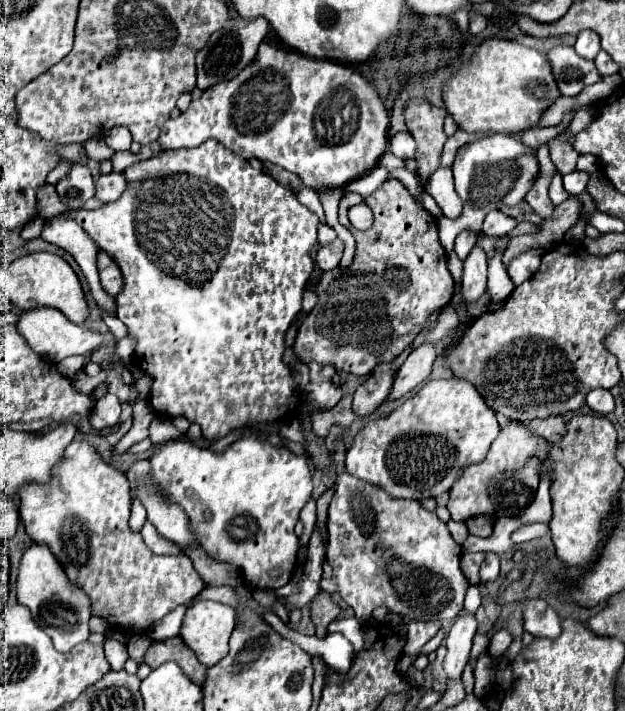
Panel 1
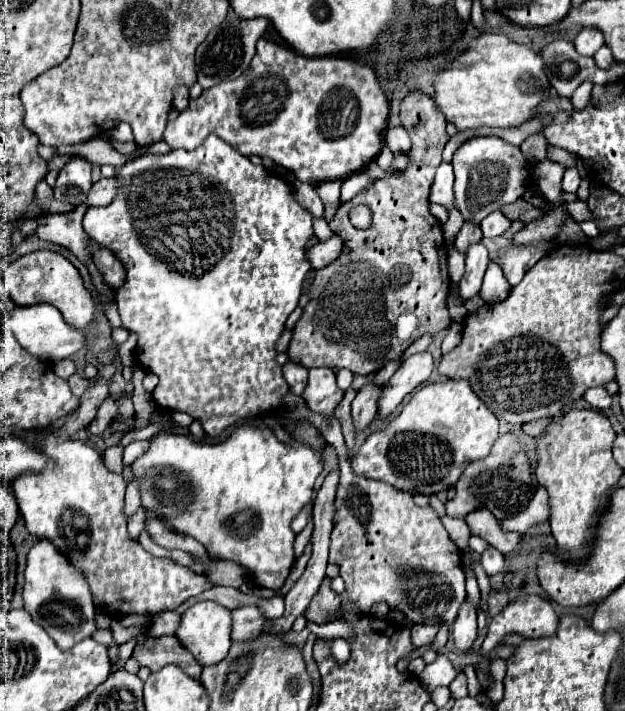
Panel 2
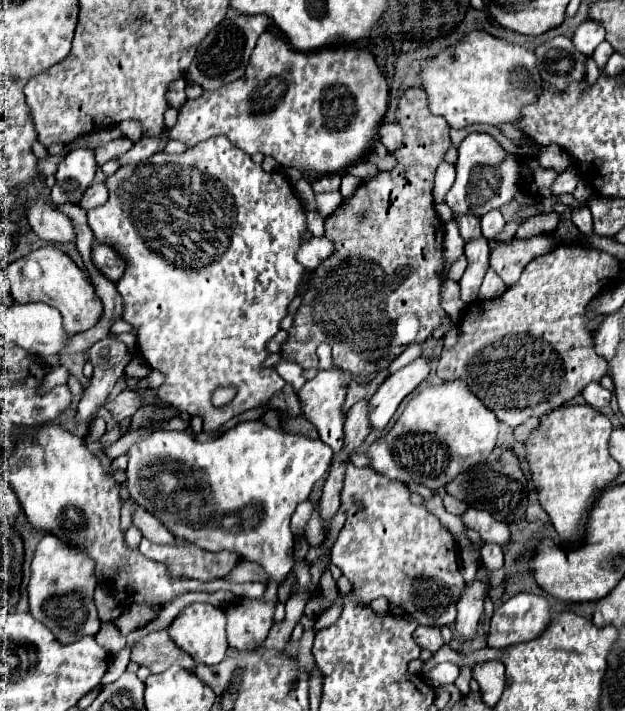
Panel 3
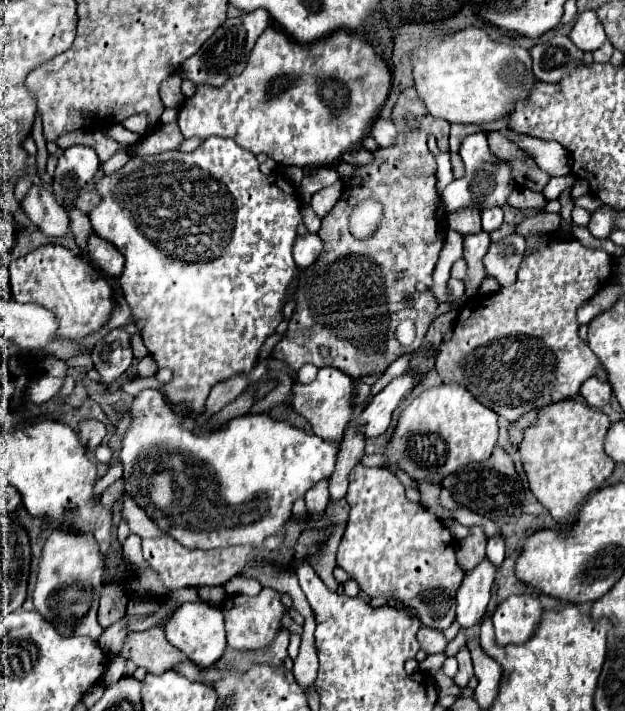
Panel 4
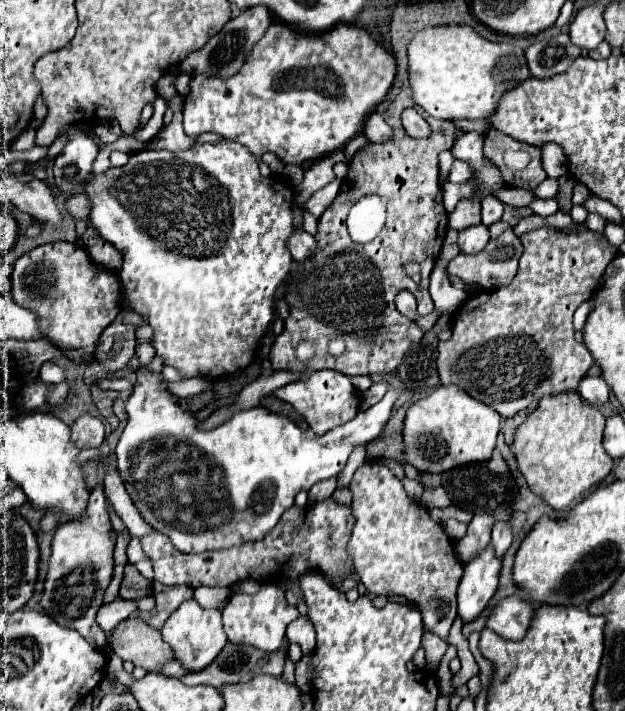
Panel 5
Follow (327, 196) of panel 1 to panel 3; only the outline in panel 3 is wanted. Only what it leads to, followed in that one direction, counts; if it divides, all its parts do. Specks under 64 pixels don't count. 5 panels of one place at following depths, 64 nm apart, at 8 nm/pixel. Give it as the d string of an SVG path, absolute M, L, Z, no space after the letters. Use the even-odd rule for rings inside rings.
M332 174L332 176L322 176L320 180L316 180L312 184L316 194L324 194L324 192L338 192L340 190L340 174Z

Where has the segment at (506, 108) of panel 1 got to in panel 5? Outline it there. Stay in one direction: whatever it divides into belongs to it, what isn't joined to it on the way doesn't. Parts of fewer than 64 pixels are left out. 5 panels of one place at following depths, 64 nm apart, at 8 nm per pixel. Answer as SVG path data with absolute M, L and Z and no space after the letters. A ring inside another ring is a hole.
M438 26L418 32L408 46L408 72L414 102L442 120L488 120L500 98L532 76L522 48L490 42L470 26Z

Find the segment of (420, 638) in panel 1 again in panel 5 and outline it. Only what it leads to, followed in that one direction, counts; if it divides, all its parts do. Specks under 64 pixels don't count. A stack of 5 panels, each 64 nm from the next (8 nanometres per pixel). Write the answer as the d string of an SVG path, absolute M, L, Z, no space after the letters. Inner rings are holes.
M426 630L426 632L422 634L422 648L426 650L426 662L428 662L430 666L438 666L438 662L440 662L440 658L444 656L448 644L446 644L446 640L442 640L440 636L430 634L430 632Z

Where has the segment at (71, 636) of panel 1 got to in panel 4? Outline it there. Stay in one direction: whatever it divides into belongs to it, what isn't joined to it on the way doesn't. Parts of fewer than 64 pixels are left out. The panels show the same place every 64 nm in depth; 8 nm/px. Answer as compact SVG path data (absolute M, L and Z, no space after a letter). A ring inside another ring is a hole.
M54 530L44 542L42 556L38 562L38 576L32 594L36 612L64 636L90 636L98 640L102 626L96 620L98 598L104 574L104 558L92 536L78 536L72 532Z

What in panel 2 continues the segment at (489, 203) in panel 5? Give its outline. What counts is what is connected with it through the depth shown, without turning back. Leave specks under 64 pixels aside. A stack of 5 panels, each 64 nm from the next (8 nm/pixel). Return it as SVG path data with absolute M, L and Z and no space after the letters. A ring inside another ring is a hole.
M492 212L482 220L480 228L486 238L496 238L496 236L502 236L510 228L510 224L512 222L502 212Z

